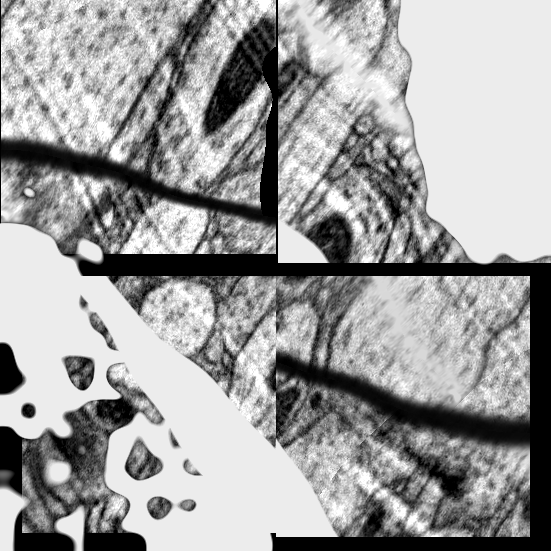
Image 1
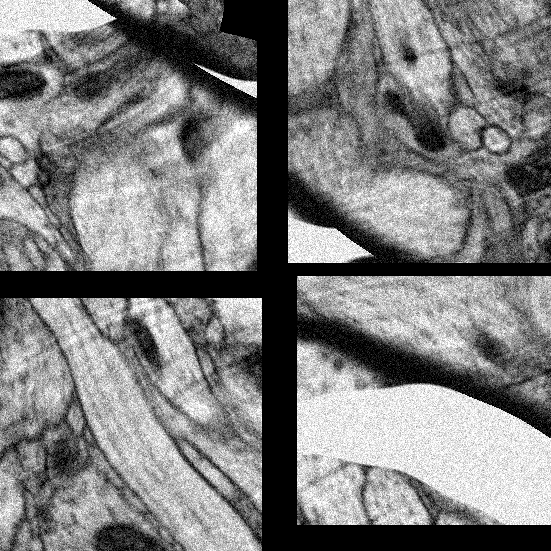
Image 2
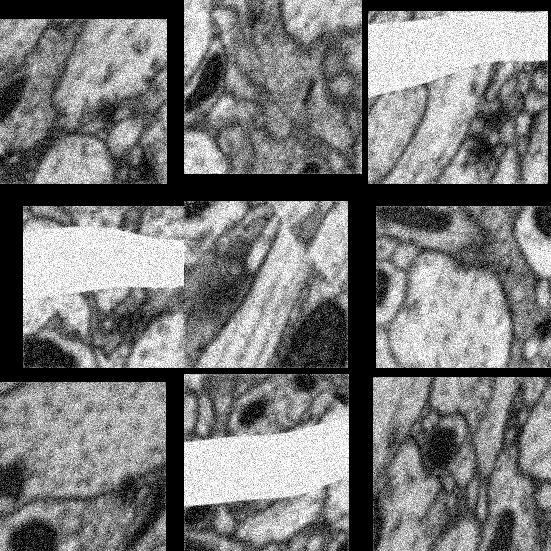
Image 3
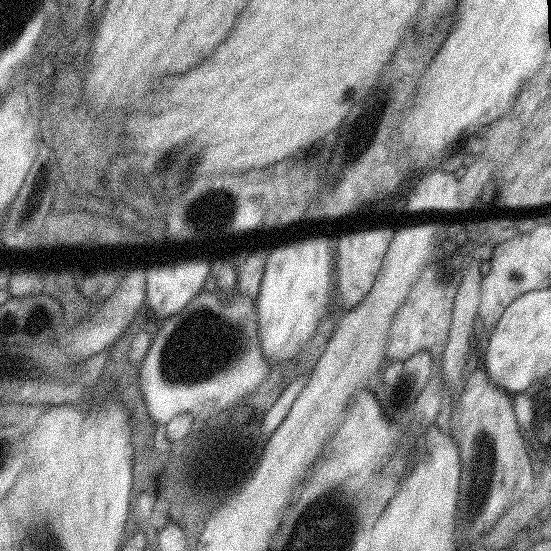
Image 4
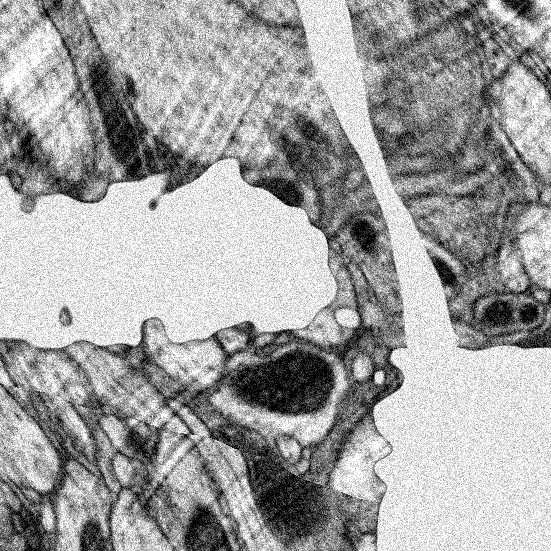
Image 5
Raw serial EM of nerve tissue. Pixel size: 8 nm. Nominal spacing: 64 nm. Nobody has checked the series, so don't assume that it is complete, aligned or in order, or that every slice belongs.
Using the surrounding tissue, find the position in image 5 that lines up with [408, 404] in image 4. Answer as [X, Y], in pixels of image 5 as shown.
[134, 456]

